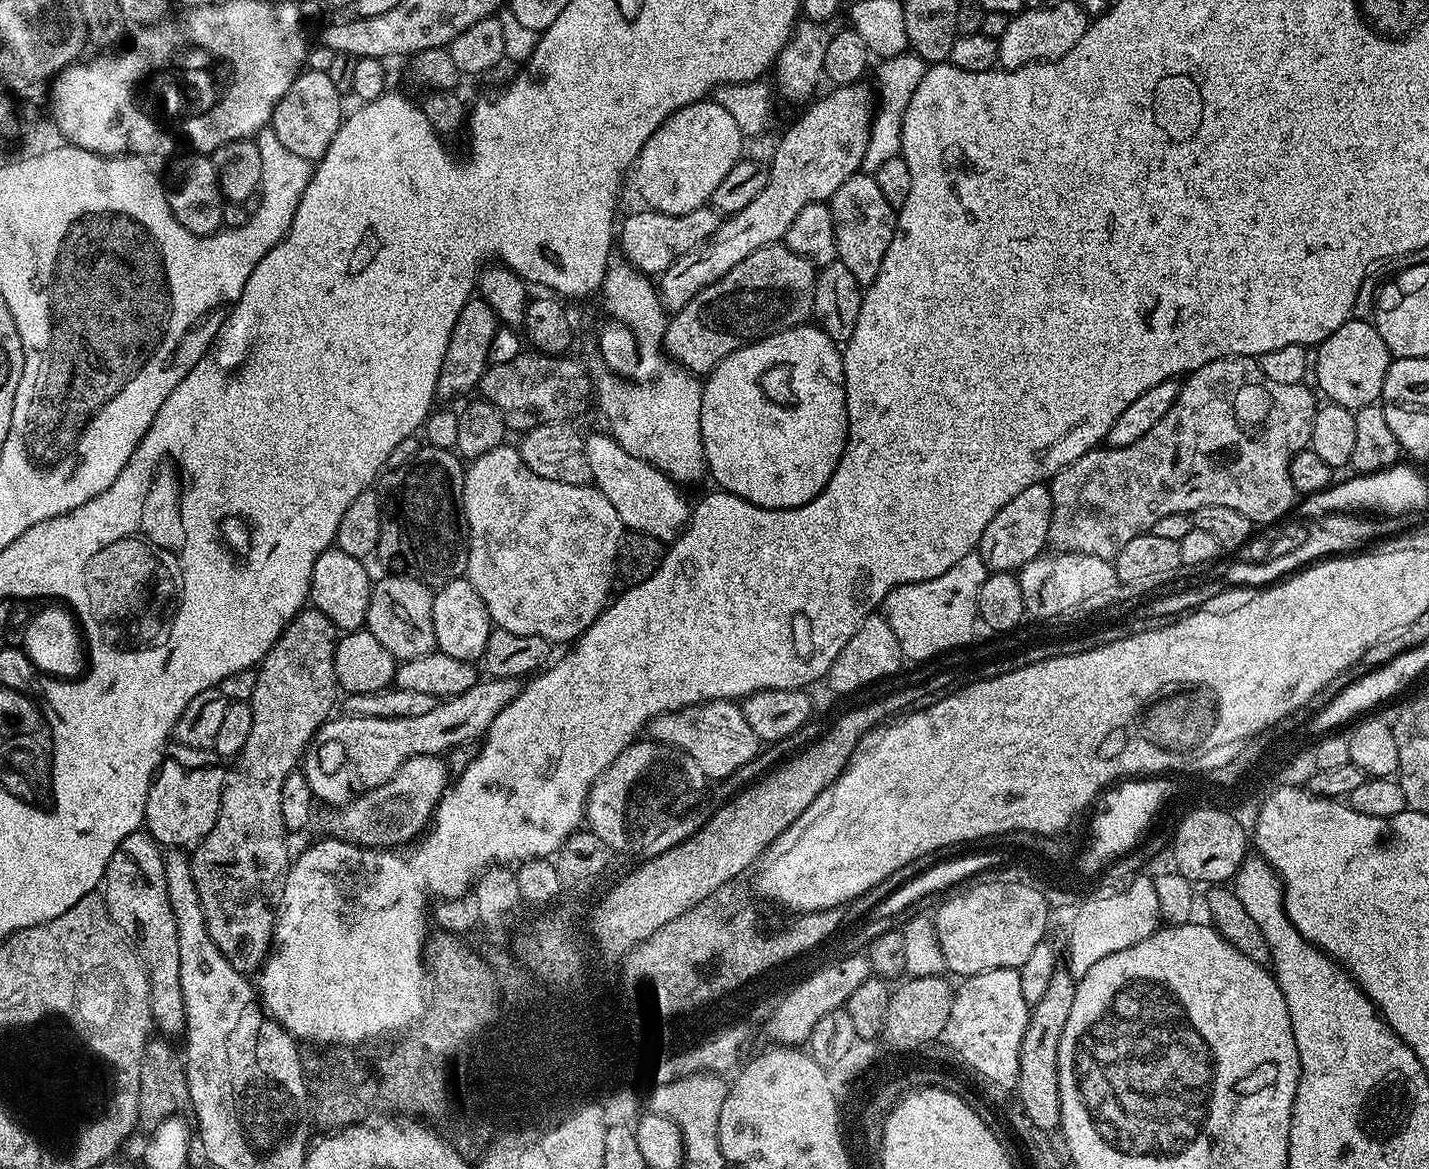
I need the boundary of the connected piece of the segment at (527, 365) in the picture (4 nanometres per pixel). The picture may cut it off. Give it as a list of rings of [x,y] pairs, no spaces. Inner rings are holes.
[[[535,350],[521,351],[520,355],[510,358],[510,362],[498,362],[489,364],[484,369],[478,385],[478,392],[483,399],[492,404],[500,412],[505,425],[512,428],[516,434],[529,432],[531,428],[537,428],[539,424],[558,424],[571,421],[571,416],[576,416],[591,401],[594,396],[594,380],[588,372],[576,360],[571,360],[571,355],[545,356],[544,353]]]

